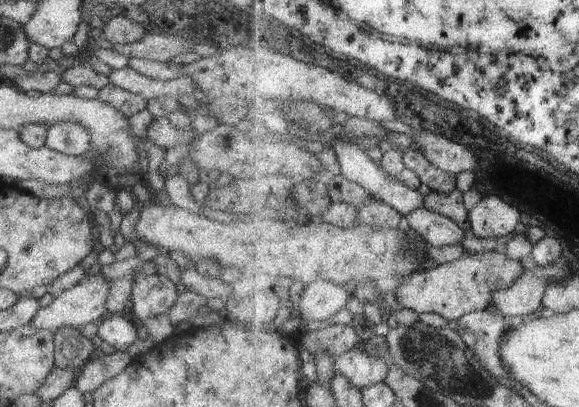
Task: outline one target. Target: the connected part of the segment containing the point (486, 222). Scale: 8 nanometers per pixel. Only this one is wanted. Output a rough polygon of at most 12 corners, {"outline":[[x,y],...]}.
{"outline":[[484,195],[469,211],[481,239],[522,230],[519,209]]}

